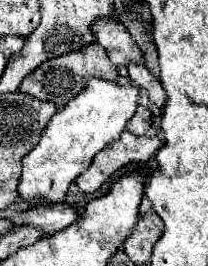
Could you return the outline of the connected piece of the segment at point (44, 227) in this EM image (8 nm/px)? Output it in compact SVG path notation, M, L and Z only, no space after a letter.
M41 205L21 211L21 217L23 225L39 227L45 235L53 235L55 231L69 227L77 219L77 213L65 205Z

